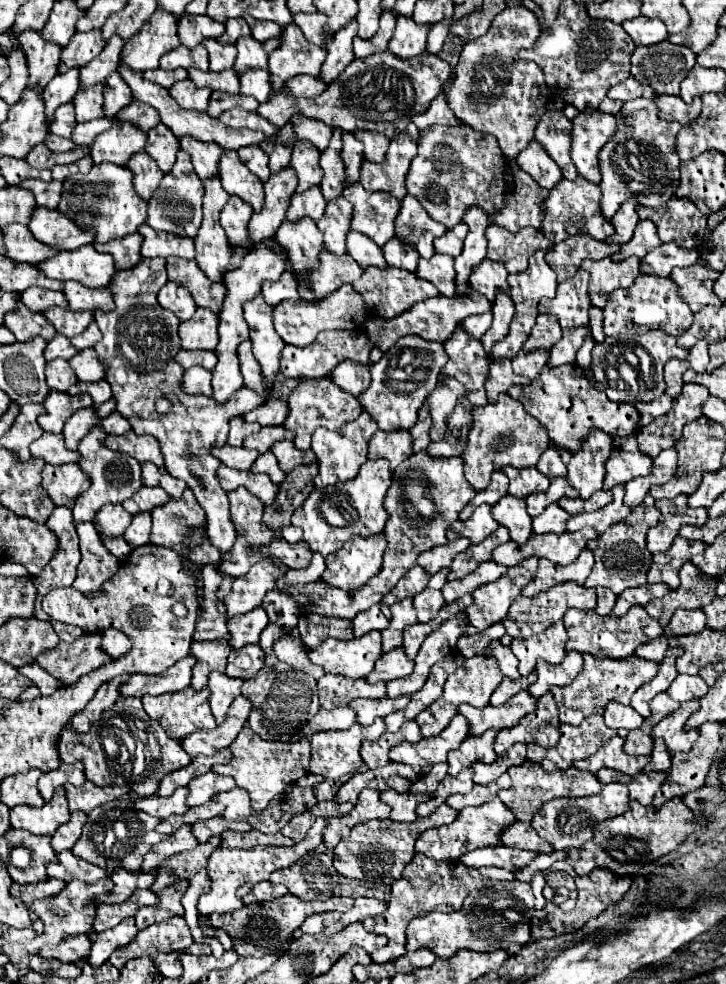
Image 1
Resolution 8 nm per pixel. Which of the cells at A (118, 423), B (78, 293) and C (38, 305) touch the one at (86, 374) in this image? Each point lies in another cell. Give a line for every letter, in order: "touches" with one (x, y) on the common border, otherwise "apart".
A: apart
B: apart
C: apart

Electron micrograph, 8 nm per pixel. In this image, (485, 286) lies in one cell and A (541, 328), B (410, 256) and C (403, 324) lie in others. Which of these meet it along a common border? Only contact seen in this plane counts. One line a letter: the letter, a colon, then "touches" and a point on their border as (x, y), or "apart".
A: apart
B: apart
C: touches (482, 295)

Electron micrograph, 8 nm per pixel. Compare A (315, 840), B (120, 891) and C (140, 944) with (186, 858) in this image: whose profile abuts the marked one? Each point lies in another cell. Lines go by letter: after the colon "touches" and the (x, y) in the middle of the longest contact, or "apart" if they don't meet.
A: touches (209, 888)
B: touches (154, 879)
C: touches (189, 928)

